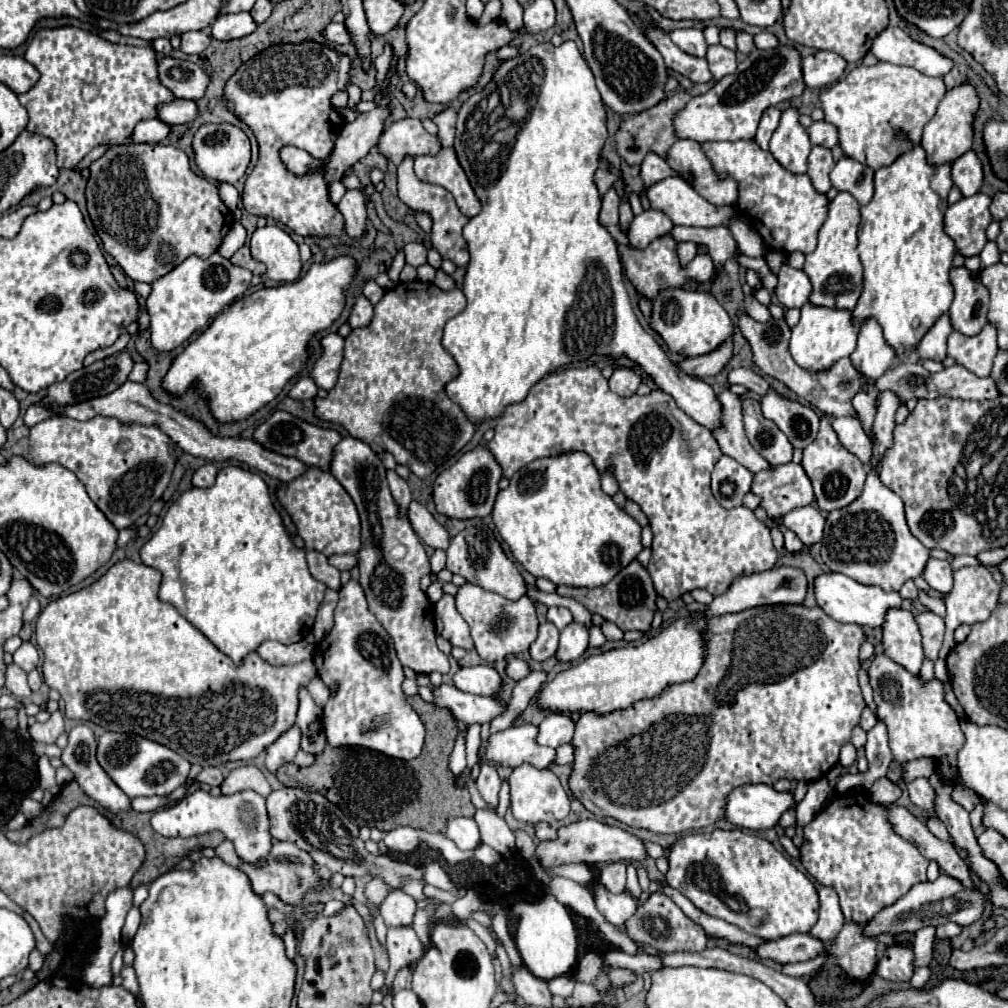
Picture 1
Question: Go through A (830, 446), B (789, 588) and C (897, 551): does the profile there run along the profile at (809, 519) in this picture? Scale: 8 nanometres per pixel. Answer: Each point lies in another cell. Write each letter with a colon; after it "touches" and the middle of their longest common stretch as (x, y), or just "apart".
A: touches (820, 509)
B: apart
C: touches (823, 528)

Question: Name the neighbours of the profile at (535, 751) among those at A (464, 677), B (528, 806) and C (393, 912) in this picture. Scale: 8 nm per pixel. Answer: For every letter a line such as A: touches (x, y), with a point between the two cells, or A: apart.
A: apart
B: touches (532, 765)
C: apart

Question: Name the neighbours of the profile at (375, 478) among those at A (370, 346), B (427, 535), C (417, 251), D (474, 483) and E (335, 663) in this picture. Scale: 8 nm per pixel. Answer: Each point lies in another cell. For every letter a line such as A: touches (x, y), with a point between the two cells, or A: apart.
A: touches (362, 440)
B: touches (413, 528)
C: apart
D: apart
E: touches (381, 624)

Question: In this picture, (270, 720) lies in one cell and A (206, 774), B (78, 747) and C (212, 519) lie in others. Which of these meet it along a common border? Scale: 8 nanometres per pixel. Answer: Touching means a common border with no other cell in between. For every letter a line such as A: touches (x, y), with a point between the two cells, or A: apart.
A: touches (211, 765)
B: touches (84, 722)
C: touches (189, 621)

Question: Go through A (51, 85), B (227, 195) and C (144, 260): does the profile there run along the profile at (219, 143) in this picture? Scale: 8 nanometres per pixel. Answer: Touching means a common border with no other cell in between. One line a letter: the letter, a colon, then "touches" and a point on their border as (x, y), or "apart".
A: apart
B: touches (226, 182)
C: touches (210, 180)

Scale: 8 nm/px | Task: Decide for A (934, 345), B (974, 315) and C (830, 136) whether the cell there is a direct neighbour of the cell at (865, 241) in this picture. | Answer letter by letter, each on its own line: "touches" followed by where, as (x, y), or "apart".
A: touches (930, 326)
B: touches (953, 288)
C: apart

